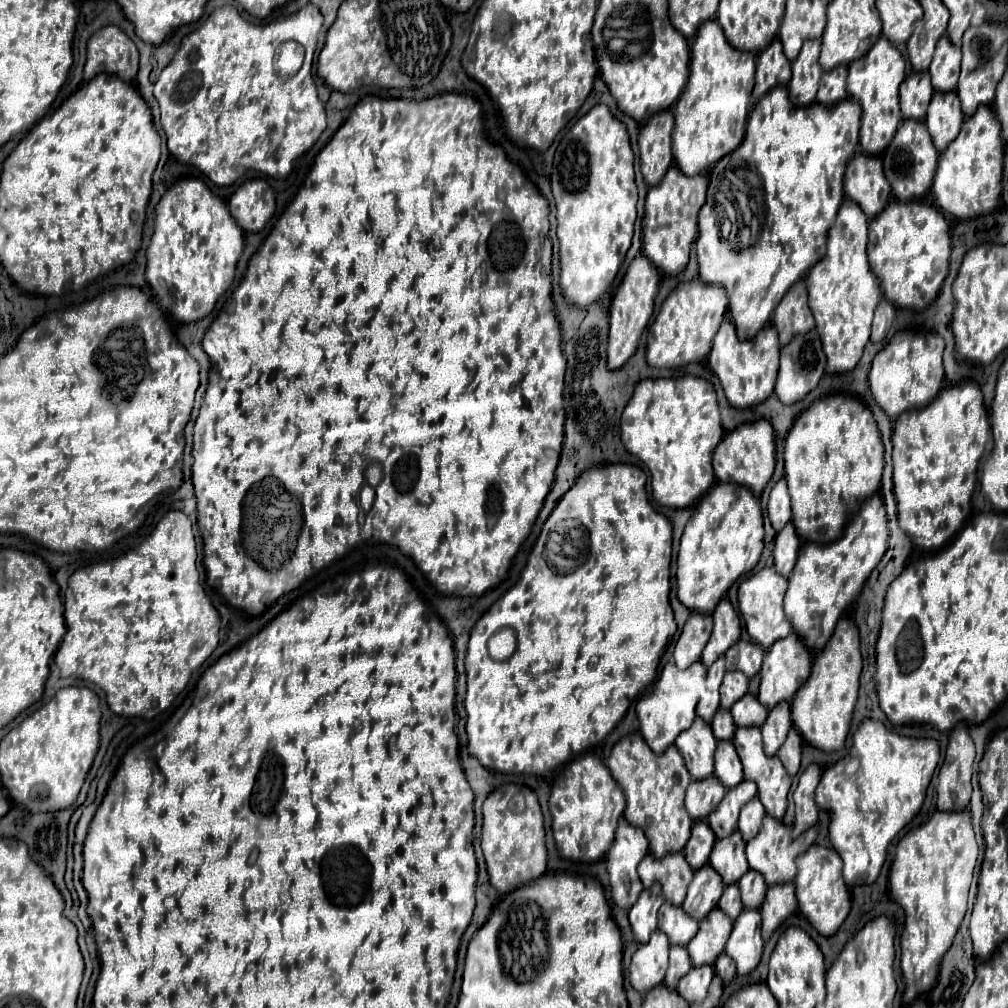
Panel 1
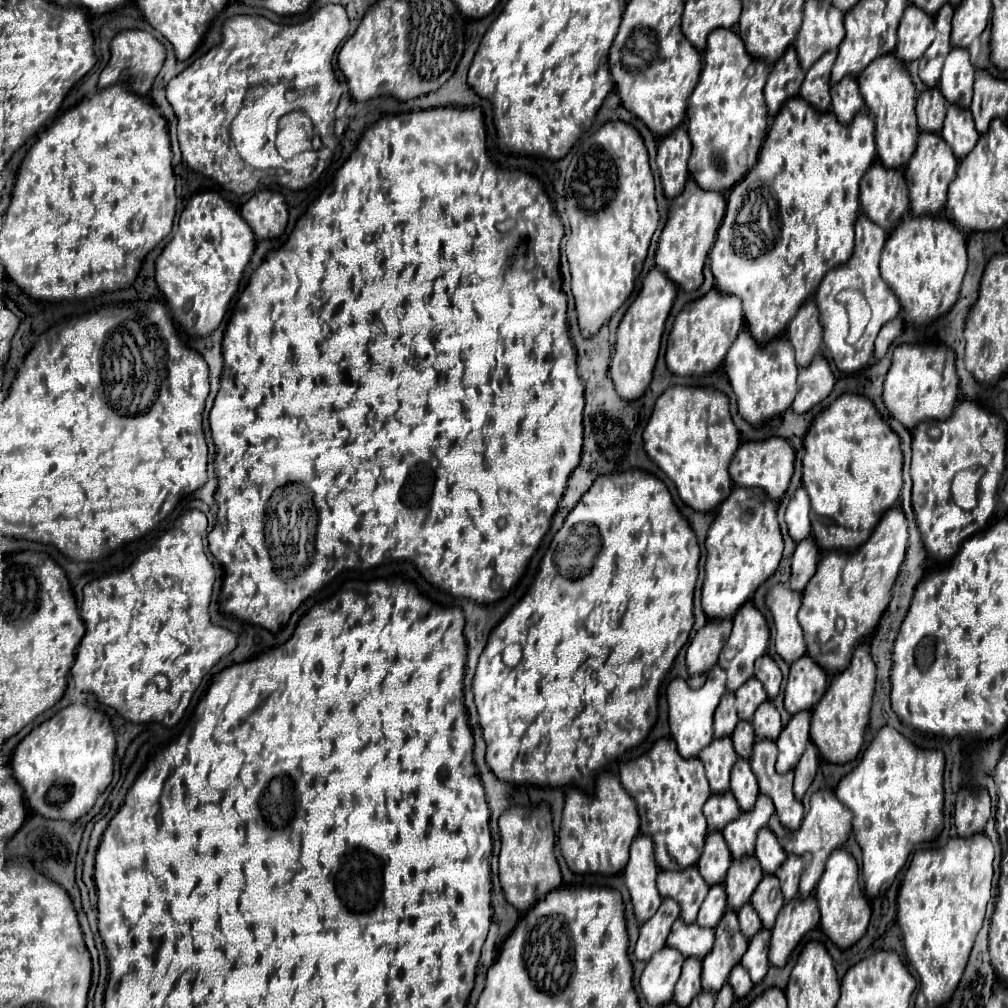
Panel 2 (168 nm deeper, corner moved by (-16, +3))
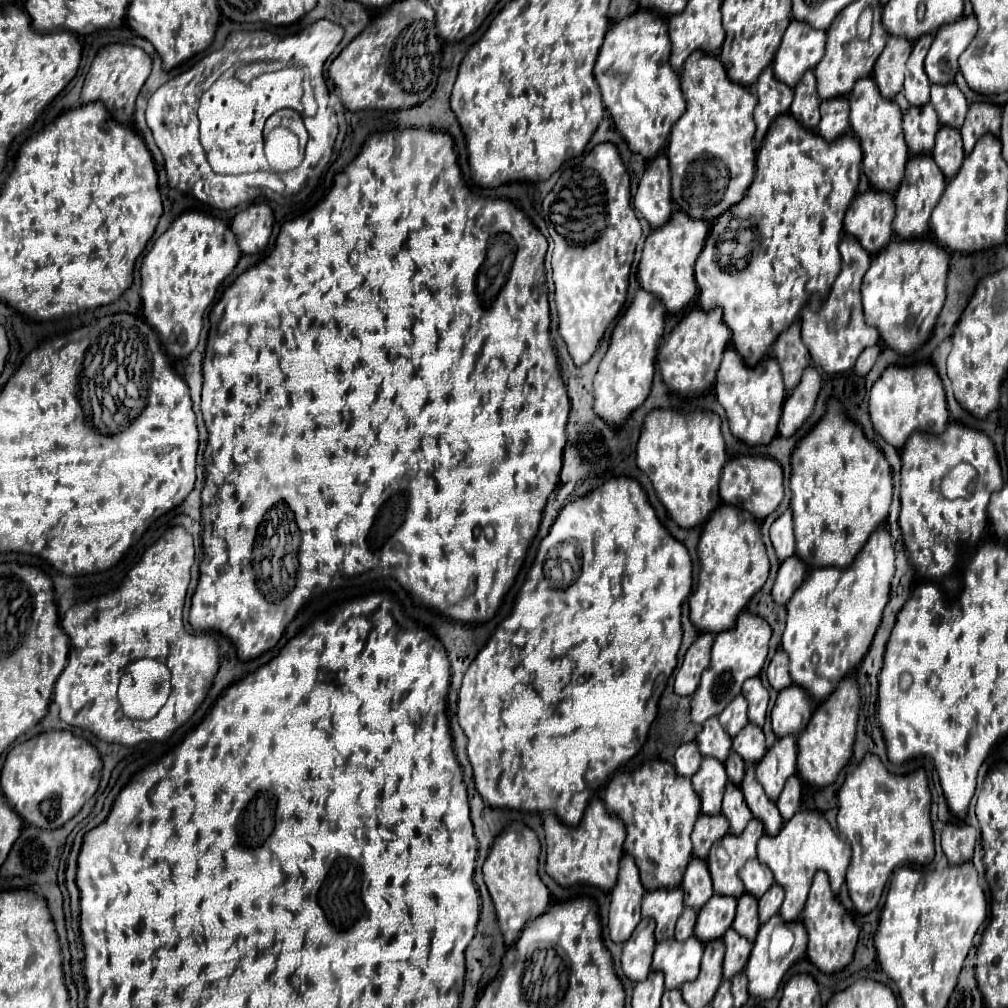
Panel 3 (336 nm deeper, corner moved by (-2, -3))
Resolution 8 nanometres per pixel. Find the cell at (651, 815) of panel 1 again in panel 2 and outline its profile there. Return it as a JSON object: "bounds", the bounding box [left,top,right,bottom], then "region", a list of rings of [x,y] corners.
{"bounds":[620,738,712,870],"region":[[[662,738],[646,756],[630,760],[620,768],[620,782],[638,806],[640,834],[650,836],[654,842],[658,868],[684,870],[694,866],[708,834],[702,806],[712,794],[702,762],[698,758],[682,758],[676,750],[676,742]]]}

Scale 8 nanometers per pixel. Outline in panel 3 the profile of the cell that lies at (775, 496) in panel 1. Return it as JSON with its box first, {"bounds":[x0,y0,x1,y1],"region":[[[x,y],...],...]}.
{"bounds":[770,508,796,560],"region":[[[790,508],[780,518],[774,520],[774,524],[770,528],[770,540],[772,540],[776,556],[780,560],[794,554],[796,540],[794,540],[794,532],[792,532],[792,510]]]}

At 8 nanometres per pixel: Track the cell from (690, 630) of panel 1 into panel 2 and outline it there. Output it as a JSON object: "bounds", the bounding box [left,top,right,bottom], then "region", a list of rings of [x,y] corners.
{"bounds":[686,620,732,674],"region":[[[710,620],[696,632],[686,650],[688,674],[706,674],[718,662],[720,648],[724,646],[724,640],[728,640],[730,630],[732,620]]]}

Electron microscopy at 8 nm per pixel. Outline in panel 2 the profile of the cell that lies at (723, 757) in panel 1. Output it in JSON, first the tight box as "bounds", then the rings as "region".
{"bounds":[732,760,758,812],"region":[[[738,760],[734,764],[734,770],[732,770],[732,794],[734,798],[738,800],[740,808],[744,812],[750,812],[756,804],[756,798],[758,798],[758,784],[756,784],[756,776],[752,776],[752,770],[750,770],[750,764],[746,760]]]}

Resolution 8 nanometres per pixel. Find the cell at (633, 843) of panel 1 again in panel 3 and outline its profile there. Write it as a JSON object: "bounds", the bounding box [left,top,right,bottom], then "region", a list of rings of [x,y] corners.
{"bounds":[610,854,644,942],"region":[[[624,854],[620,860],[618,882],[610,890],[610,938],[612,942],[626,942],[640,922],[640,900],[644,886],[634,866],[634,858]]]}

